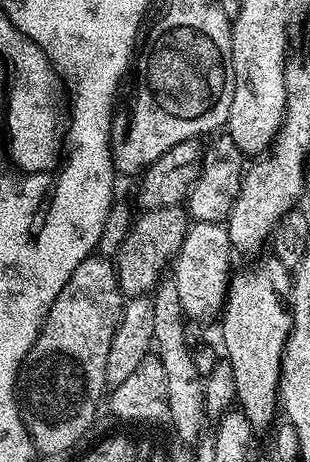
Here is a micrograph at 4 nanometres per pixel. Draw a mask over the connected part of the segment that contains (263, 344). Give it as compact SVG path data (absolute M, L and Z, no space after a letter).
M275 260L260 262L249 271L239 270L231 275L228 297L222 311L222 354L234 372L238 408L243 411L246 420L250 420L253 431L260 432L277 421L276 414L278 418L280 361L284 355L284 342L292 327L292 311L285 295L283 298L276 286L283 282L285 285L290 274Z

